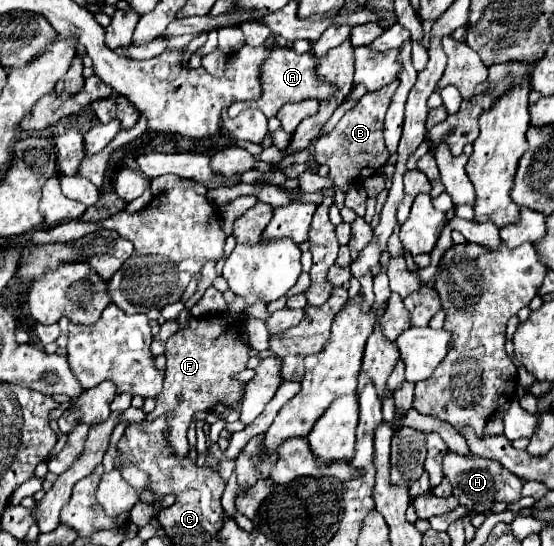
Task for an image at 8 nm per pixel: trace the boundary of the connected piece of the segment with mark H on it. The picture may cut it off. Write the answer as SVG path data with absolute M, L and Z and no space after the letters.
M448 453L448 457L444 457L444 475L450 479L452 487L454 487L454 495L460 497L460 505L468 507L468 511L486 511L488 507L492 507L494 501L504 501L504 503L514 503L518 501L520 489L524 485L524 481L520 477L516 477L514 473L510 473L508 469L504 469L498 461L488 461L482 457L462 457L456 453Z

